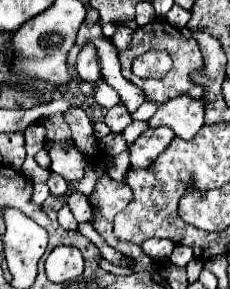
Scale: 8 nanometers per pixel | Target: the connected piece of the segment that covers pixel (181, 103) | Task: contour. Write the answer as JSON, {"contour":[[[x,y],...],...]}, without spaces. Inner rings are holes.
{"contour":[[[176,96],[162,104],[148,122],[150,126],[168,126],[182,140],[192,140],[204,126],[204,102],[190,96]]]}

